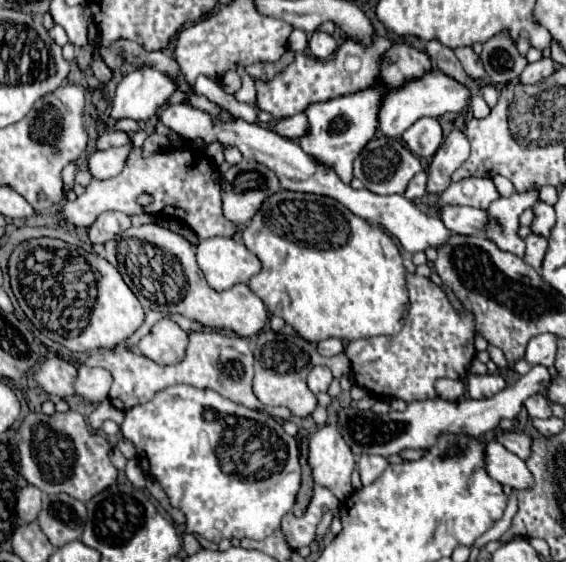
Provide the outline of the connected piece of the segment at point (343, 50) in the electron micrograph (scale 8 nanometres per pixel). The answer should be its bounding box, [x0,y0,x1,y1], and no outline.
[254,36,392,120]

